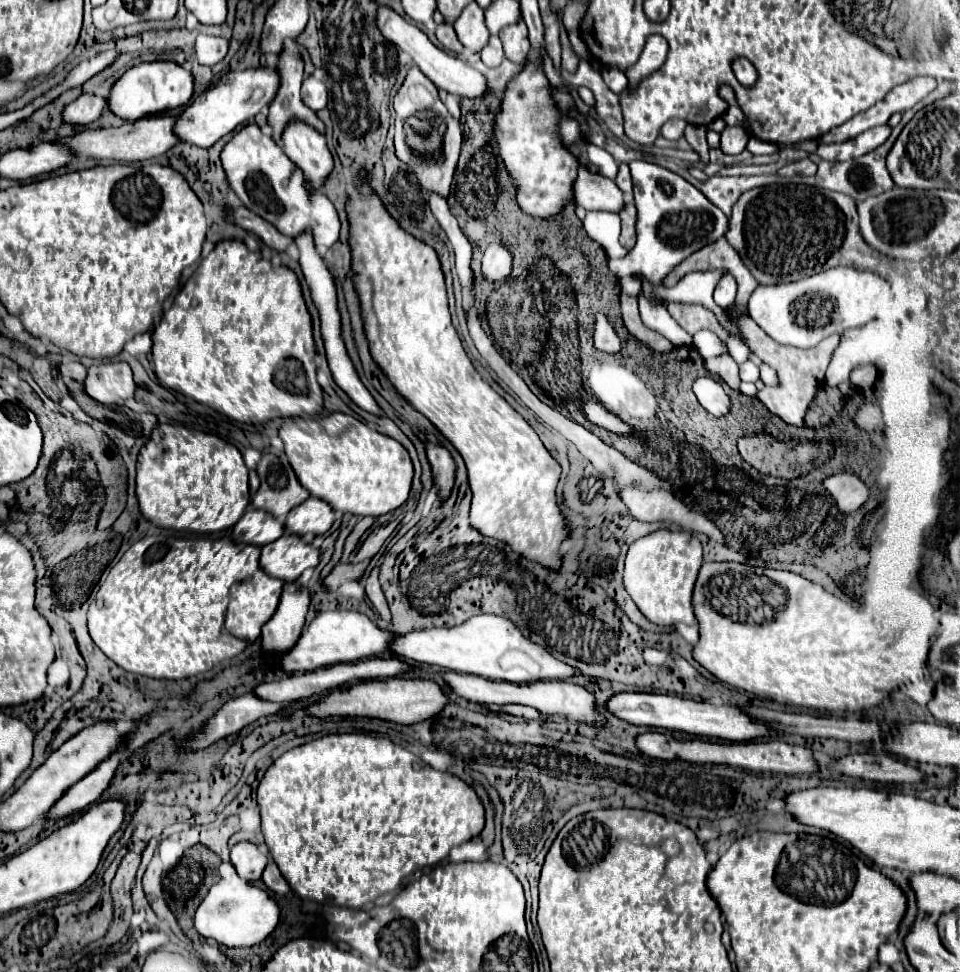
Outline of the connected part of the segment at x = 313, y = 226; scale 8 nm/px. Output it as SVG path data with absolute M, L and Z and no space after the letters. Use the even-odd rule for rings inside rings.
M252 123L242 127L222 149L222 167L230 181L230 187L242 201L242 205L256 215L272 223L282 235L296 237L304 231L312 231L318 251L324 255L340 235L340 221L334 205L324 191L312 191L304 185L304 173L284 155L282 147L262 129Z

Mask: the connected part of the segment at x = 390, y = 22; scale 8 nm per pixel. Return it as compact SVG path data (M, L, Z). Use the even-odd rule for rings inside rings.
M380 5L380 7L378 7L378 11L376 11L376 25L378 25L380 33L382 33L390 43L394 43L396 47L400 47L402 51L406 51L406 53L412 57L414 65L416 65L438 89L444 89L444 91L448 91L448 93L452 93L452 95L456 95L456 97L470 97L470 99L484 97L484 95L490 91L488 81L486 81L486 77L484 77L480 71L476 71L476 69L470 67L468 63L460 61L458 57L448 55L446 51L438 49L416 25L408 23L406 19L402 19L402 17L400 17L394 9L390 9L388 5Z

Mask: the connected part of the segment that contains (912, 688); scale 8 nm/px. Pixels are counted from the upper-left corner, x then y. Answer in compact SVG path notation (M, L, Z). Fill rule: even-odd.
M924 677L922 681L904 687L904 693L906 693L910 699L914 699L916 703L926 705L928 699L932 699L932 681L930 681L928 677Z

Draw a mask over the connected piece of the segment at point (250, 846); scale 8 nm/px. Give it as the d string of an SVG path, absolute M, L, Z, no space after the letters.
M250 841L236 843L230 851L230 861L234 863L238 875L246 881L260 879L264 867L266 867L266 855L262 855L258 851L258 847Z

